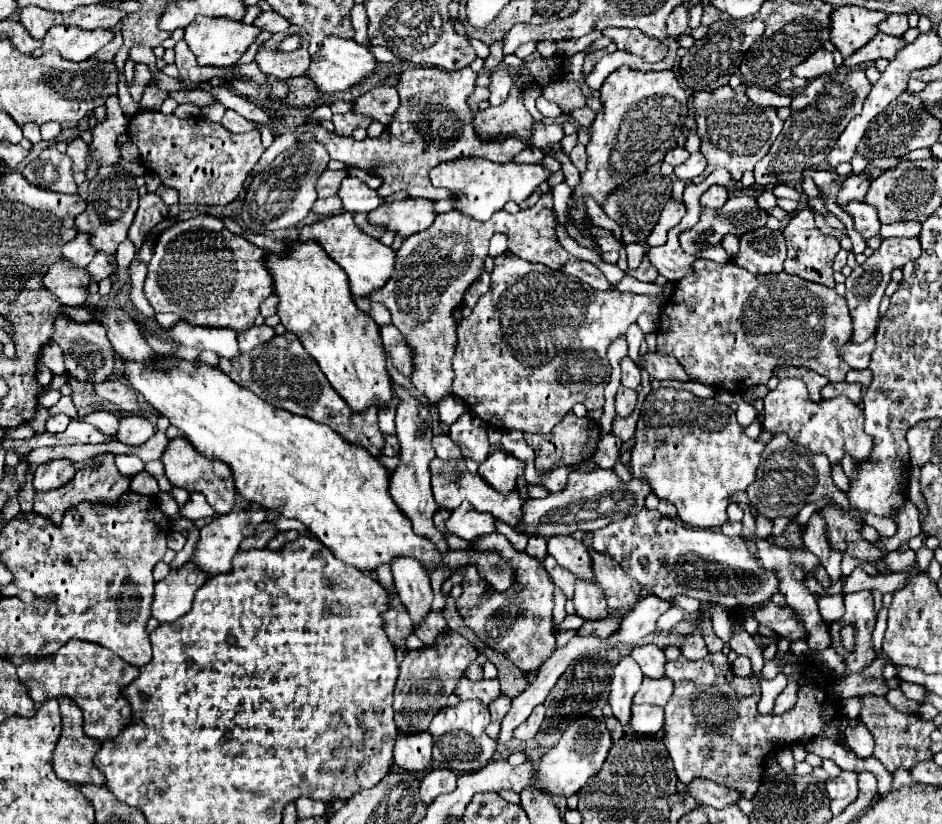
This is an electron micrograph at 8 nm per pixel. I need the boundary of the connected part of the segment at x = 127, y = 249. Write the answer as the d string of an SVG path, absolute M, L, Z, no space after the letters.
M127 238L123 243L120 243L117 251L117 265L119 267L129 267L131 261L135 257L135 247L133 243Z

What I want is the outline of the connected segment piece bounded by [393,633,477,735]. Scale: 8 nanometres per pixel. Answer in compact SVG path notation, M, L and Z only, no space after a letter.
M459 633L443 635L433 647L409 651L401 661L401 673L395 689L393 709L395 709L397 731L403 735L427 731L431 717L447 707L447 697L457 687L455 679L463 675L463 671L473 659L477 659L477 649Z

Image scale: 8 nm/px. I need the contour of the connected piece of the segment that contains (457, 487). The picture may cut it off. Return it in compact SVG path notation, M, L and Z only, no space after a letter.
M433 459L431 461L431 485L433 485L433 495L435 501L439 503L439 507L445 507L449 511L453 511L455 507L459 507L463 501L469 501L475 509L491 513L493 517L505 521L507 525L511 525L513 529L517 529L517 525L521 523L523 517L523 499L519 495L517 489L513 489L507 495L495 493L495 489L491 489L487 485L487 481L483 481L477 473L471 473L465 465L465 459L455 459L455 461L441 461L441 459Z

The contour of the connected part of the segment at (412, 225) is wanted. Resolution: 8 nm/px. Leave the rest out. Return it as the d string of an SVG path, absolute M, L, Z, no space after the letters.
M423 199L383 203L379 205L379 209L367 215L367 221L371 225L379 225L385 231L399 235L401 239L407 239L419 231L429 229L433 219L435 219L433 201L423 201Z

